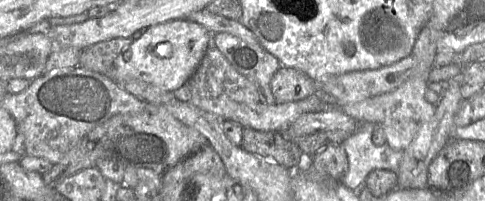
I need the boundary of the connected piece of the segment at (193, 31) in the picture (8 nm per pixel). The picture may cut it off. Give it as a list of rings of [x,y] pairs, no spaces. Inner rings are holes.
[[[178,19],[154,25],[134,40],[113,63],[112,80],[139,79],[162,90],[174,92],[194,74],[208,47],[210,32],[188,19]]]

